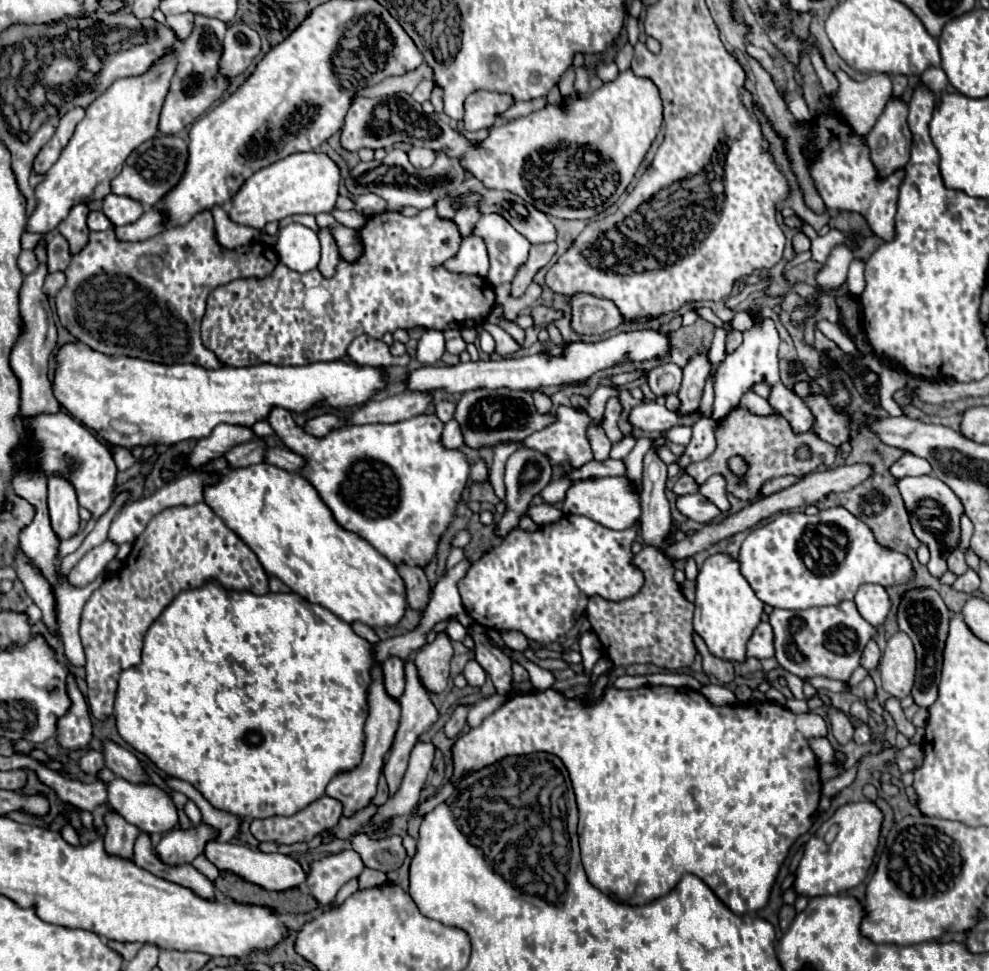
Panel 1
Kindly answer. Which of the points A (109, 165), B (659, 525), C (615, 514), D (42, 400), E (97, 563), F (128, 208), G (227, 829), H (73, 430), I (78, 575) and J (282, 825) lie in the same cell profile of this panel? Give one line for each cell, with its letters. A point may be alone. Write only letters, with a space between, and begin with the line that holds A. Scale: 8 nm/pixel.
A
B
C
D
E I
F
G
H
J

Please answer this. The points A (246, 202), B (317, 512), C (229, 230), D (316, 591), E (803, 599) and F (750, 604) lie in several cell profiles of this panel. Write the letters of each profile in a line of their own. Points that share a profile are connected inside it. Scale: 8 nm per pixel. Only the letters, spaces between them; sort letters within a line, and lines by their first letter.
A
B D
C
E
F

